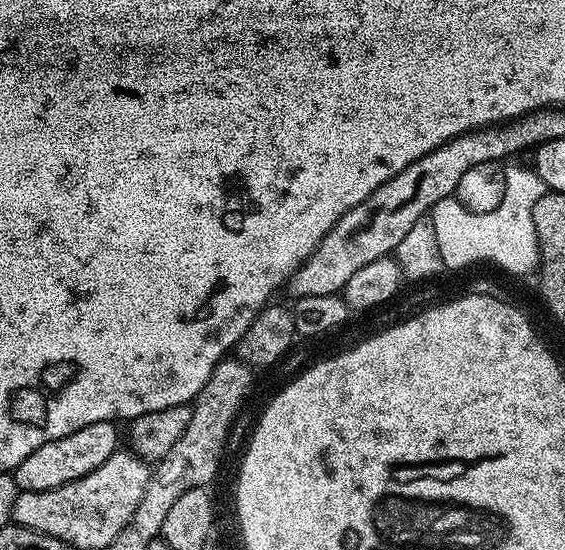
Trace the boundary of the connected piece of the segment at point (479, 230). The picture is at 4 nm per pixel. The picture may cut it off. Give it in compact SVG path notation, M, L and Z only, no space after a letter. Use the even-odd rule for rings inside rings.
M508 163L503 170L504 187L502 200L497 208L489 213L475 213L466 208L455 196L437 202L430 209L432 224L437 228L439 244L443 256L449 264L463 264L471 258L493 258L511 270L525 270L531 266L535 248L533 238L534 202L545 196L545 183L528 165Z

